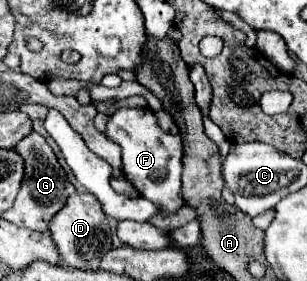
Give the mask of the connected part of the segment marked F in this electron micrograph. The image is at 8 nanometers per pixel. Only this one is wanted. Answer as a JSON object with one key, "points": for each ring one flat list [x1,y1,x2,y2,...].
{"points":[[119,109,109,117,107,137,121,145,123,149,123,173,125,179,155,205,159,205,161,215,177,213,183,207,181,199,181,157,183,143,181,137,161,131,157,119,149,109]]}

